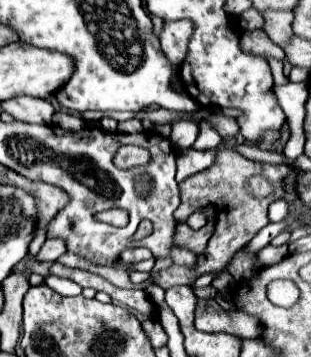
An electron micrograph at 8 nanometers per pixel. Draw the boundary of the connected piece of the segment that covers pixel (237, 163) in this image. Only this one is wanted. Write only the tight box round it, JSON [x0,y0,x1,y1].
[158,139,288,289]

